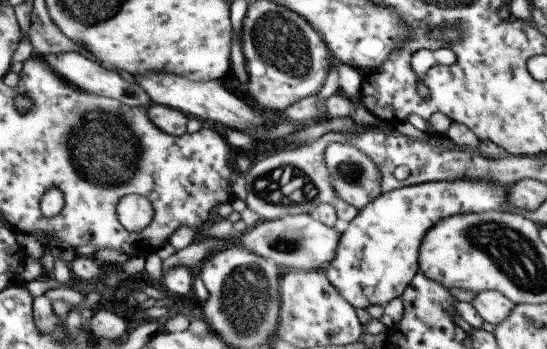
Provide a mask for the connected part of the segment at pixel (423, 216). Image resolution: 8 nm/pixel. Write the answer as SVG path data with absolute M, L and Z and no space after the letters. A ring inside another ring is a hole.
M456 178L456 181L437 181L430 183L423 183L422 185L404 186L400 189L384 193L380 195L378 199L368 203L366 207L359 209L358 215L349 223L347 229L341 233L340 241L336 245L336 251L334 258L323 269L324 275L328 278L328 281L334 285L334 289L338 289L338 293L346 298L346 301L354 307L354 309L367 309L370 305L382 305L386 306L392 299L400 298L404 290L410 285L412 278L419 272L418 269L418 253L420 251L420 245L428 229L432 225L436 225L438 221L446 219L452 215L458 215L458 213L484 213L486 211L504 211L508 207L508 199L506 199L507 187L498 187L494 183L488 183L484 179L476 179L476 181L468 181L464 178Z

